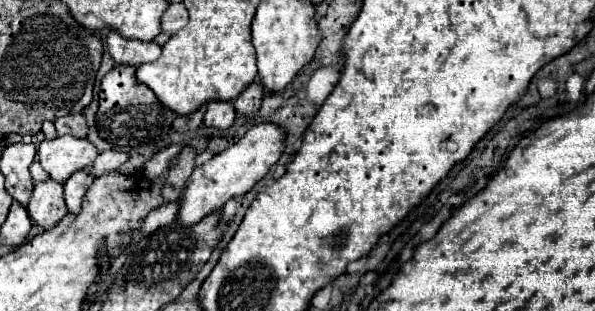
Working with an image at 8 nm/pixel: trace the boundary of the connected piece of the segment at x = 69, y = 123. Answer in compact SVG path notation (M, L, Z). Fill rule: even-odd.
M82 113L60 117L58 121L54 121L54 125L56 125L56 135L86 137L86 133L88 133L88 125L86 125L86 121L84 121L84 115L82 115Z

